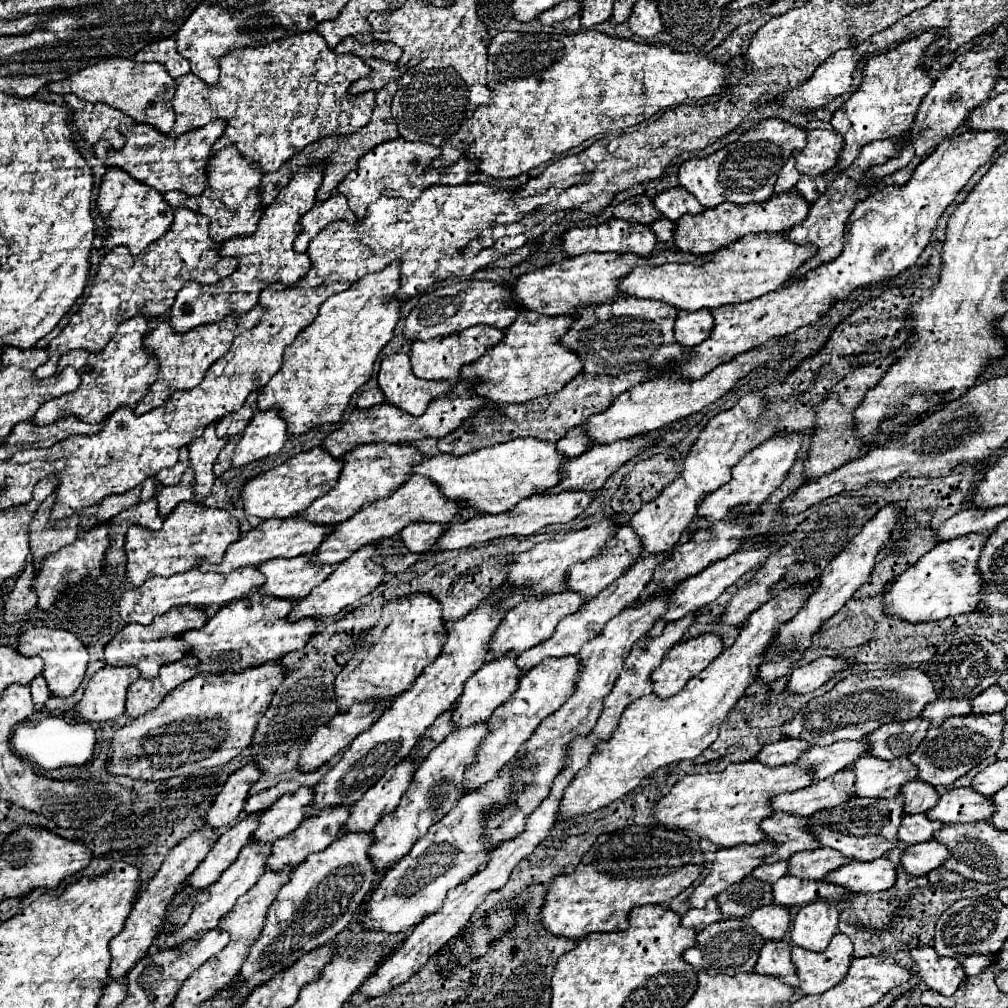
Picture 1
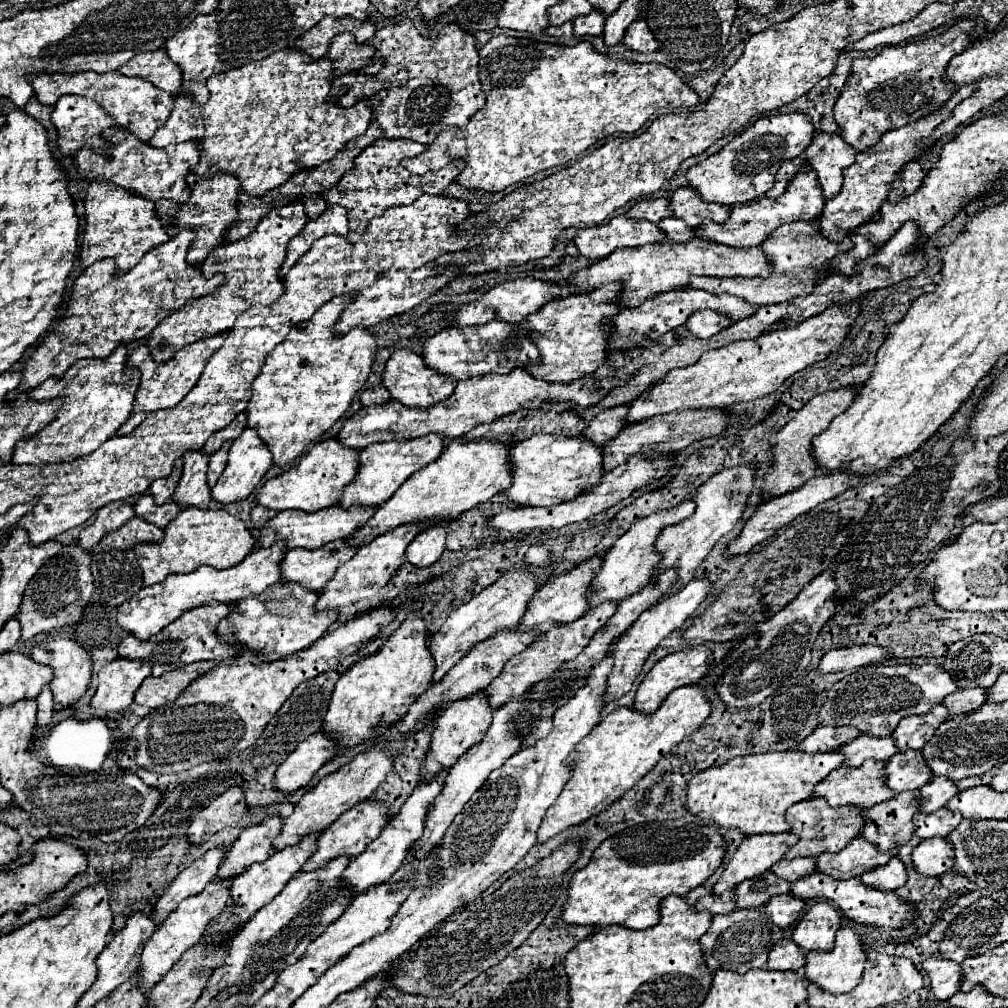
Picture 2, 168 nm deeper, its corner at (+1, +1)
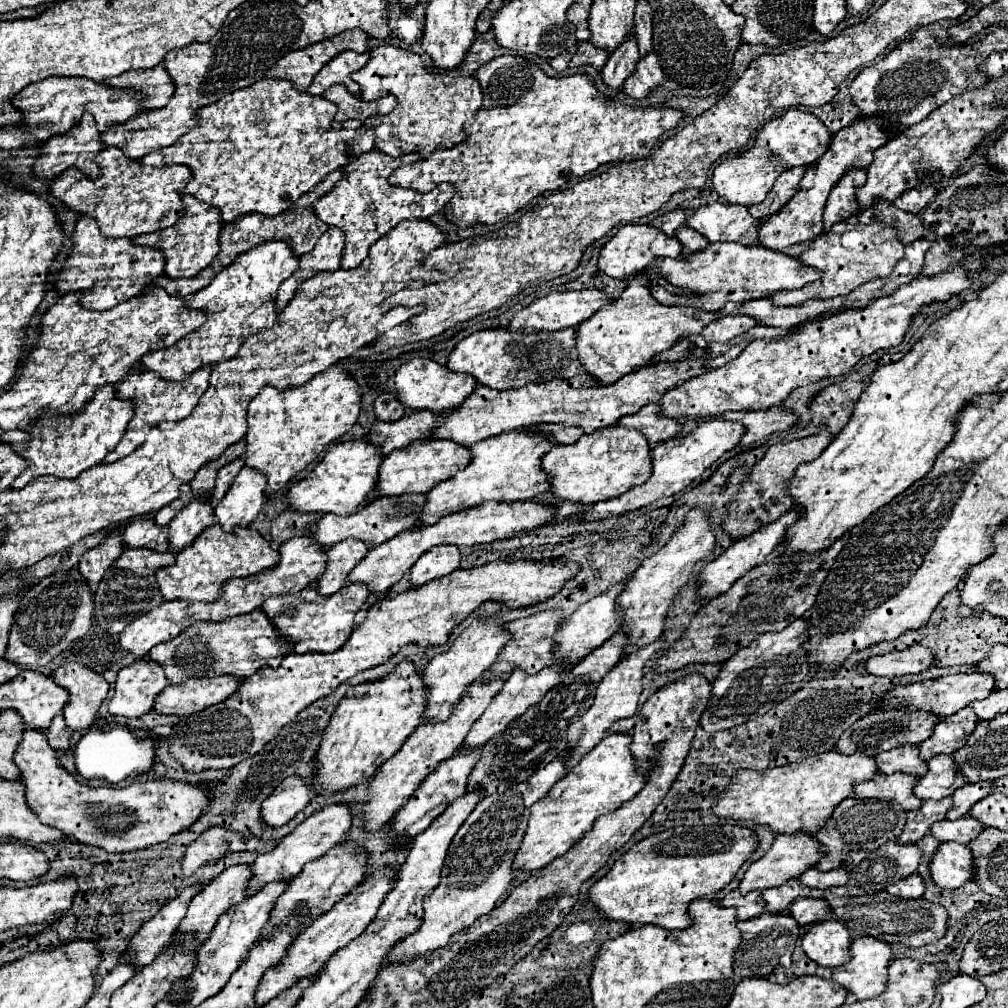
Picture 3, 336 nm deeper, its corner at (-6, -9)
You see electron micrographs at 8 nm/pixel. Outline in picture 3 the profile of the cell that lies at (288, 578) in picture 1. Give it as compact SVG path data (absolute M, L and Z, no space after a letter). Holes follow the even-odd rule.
M348 538L328 548L328 568L318 578L318 590L324 596L336 594L346 586L346 578L352 568L368 554L368 546L360 540Z

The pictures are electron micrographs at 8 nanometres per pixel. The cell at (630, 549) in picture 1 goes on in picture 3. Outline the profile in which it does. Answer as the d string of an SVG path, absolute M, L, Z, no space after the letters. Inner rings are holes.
M556 610L550 612L542 612L542 614L534 614L522 620L514 620L506 624L506 632L512 636L510 642L502 648L502 652L498 652L498 658L494 662L494 666L490 666L490 670L486 670L486 674L482 674L482 680L488 682L494 676L500 674L510 674L512 670L520 668L526 674L536 674L542 668L550 666L554 662L554 632L558 630L562 614L558 614Z

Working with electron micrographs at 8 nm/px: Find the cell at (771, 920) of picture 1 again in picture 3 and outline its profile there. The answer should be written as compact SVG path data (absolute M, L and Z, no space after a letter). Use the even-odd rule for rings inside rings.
M798 898L792 902L790 906L792 918L800 924L800 926L810 926L810 924L818 924L822 922L830 912L830 904L826 900L816 900L816 898Z

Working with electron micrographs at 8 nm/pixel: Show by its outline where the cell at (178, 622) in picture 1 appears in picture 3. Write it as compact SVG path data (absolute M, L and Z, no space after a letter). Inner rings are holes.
M258 608L250 614L240 614L222 622L194 622L192 626L182 630L172 642L154 646L148 658L156 660L164 668L170 684L180 684L188 678L220 674L248 678L264 666L278 668L282 658L292 652L290 646L292 644L282 638L278 630L274 630L274 624L270 624L268 616Z

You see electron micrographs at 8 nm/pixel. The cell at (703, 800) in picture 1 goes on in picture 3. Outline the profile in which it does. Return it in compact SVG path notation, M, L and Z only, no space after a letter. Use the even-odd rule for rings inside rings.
M835 750L798 760L794 764L770 770L742 770L732 778L732 784L716 798L712 812L722 818L754 820L766 824L776 834L794 834L804 830L816 834L828 820L834 808L854 794L854 784L870 780L878 772L876 760L866 754L840 754Z

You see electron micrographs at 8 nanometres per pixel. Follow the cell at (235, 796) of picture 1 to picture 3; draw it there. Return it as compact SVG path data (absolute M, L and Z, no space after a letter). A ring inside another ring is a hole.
M210 828L198 840L194 840L182 858L182 874L192 876L200 866L214 864L230 852L266 852L266 842L250 838L242 832L230 832L224 828Z

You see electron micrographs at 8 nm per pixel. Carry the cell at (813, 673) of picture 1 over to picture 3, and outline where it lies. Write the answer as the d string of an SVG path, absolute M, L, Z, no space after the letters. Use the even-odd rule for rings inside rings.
M912 646L902 652L890 652L884 656L872 656L862 662L856 670L866 670L876 676L906 676L906 674L920 674L932 666L934 654L924 646Z

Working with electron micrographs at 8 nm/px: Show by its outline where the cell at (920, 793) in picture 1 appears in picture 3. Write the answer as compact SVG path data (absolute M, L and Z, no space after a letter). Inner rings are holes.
M976 782L976 784L966 784L966 786L958 788L952 794L954 806L952 806L952 810L950 810L950 814L946 818L948 820L958 820L964 814L968 814L970 808L976 802L980 802L982 798L986 798L990 794L990 788L992 788L992 782Z

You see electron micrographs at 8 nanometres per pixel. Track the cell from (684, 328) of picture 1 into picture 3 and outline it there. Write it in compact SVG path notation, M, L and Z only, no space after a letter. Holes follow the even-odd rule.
M728 314L728 316L720 316L712 324L708 324L702 330L702 336L708 342L726 342L738 334L744 334L746 330L750 330L758 324L760 324L758 318L752 318L746 314Z

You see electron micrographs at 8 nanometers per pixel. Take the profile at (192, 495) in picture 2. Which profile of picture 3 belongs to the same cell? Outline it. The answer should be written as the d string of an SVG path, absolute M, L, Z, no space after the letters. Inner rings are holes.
M206 498L192 500L190 506L182 508L168 526L168 550L174 554L184 550L186 546L190 546L190 542L198 538L198 534L204 528L212 526L214 522L216 522L214 510L208 504L208 500Z

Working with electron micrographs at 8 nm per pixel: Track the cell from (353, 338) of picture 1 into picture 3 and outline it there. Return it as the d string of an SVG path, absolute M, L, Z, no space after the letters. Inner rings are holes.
M332 366L304 386L290 390L264 386L248 408L244 462L266 476L268 490L280 490L310 462L318 460L320 452L332 440L344 436L356 424L358 412L360 388L344 374L342 366Z

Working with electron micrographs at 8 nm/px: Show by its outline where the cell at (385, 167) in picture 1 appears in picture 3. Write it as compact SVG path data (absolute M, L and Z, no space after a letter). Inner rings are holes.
M372 150L368 154L358 156L354 162L340 168L342 178L332 186L328 194L324 194L320 200L312 204L314 214L326 222L328 226L336 226L344 232L346 242L342 250L342 270L352 270L362 264L362 260L368 256L368 248L372 242L388 234L398 222L402 220L418 220L418 218L430 218L432 214L440 212L446 202L450 202L454 190L450 184L440 184L432 192L420 194L416 190L390 186L388 176L394 168L402 166L402 158L390 158L388 154L382 154L378 150Z

